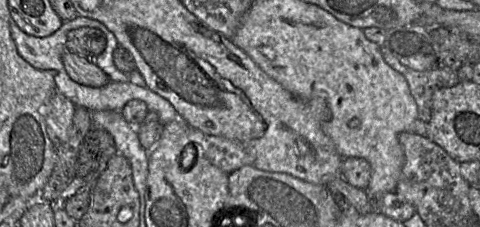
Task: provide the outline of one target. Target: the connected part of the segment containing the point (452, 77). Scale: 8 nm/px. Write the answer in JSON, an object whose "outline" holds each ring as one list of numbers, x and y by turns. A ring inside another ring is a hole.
{"outline":[[383,51,385,62,401,73,407,80,414,97,418,118,428,123,432,115,432,95,440,88,453,87,460,82,457,71,451,68,435,67,426,71,417,71,403,65,389,51]]}

